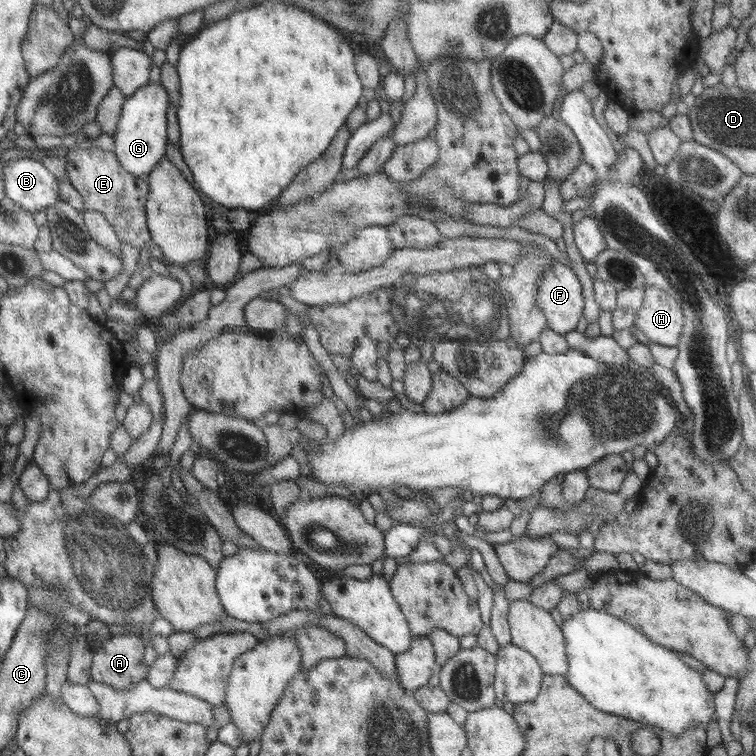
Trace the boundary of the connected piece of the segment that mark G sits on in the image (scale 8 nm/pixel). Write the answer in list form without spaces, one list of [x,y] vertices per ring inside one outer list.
[[[162,84],[143,86],[124,102],[118,128],[113,133],[114,153],[117,154],[122,167],[130,171],[130,174],[138,177],[149,176],[150,171],[164,158],[168,146],[166,110],[168,110],[168,94]]]

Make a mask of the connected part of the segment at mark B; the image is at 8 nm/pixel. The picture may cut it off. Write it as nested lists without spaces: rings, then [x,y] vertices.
[[[30,157],[3,162],[4,192],[30,213],[46,211],[61,201],[59,178],[42,162]]]

